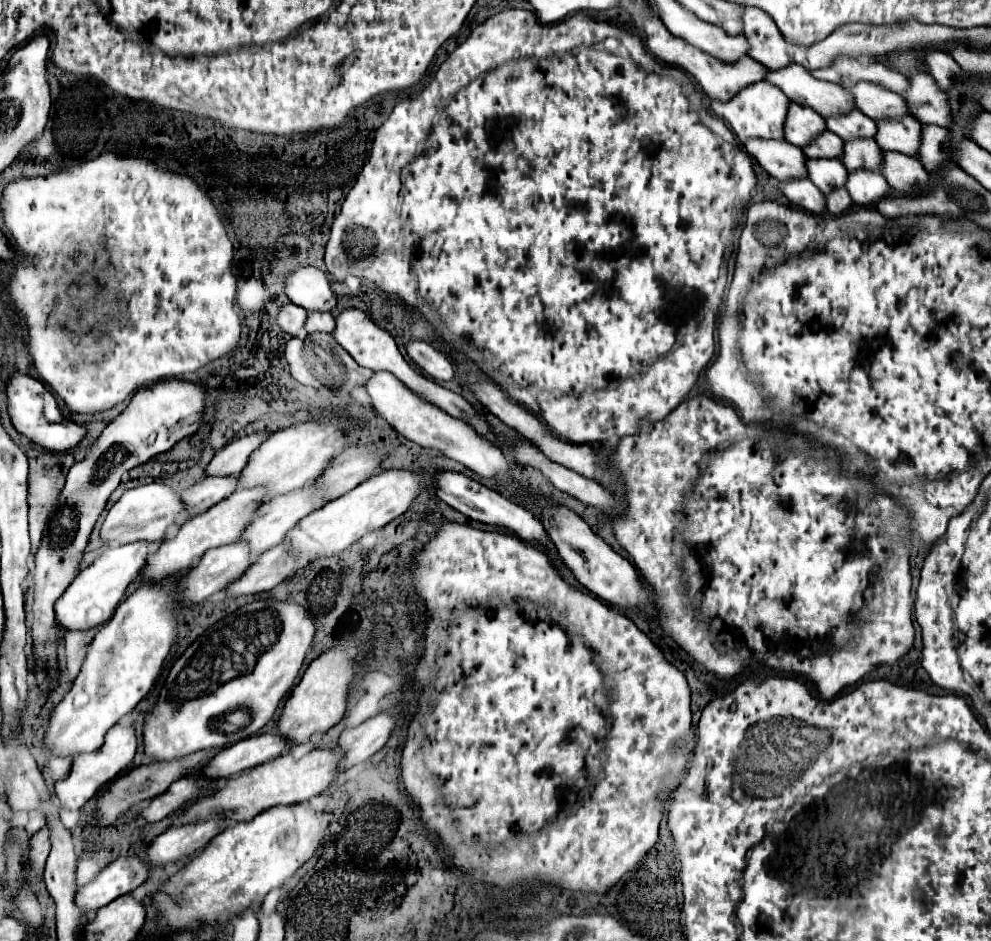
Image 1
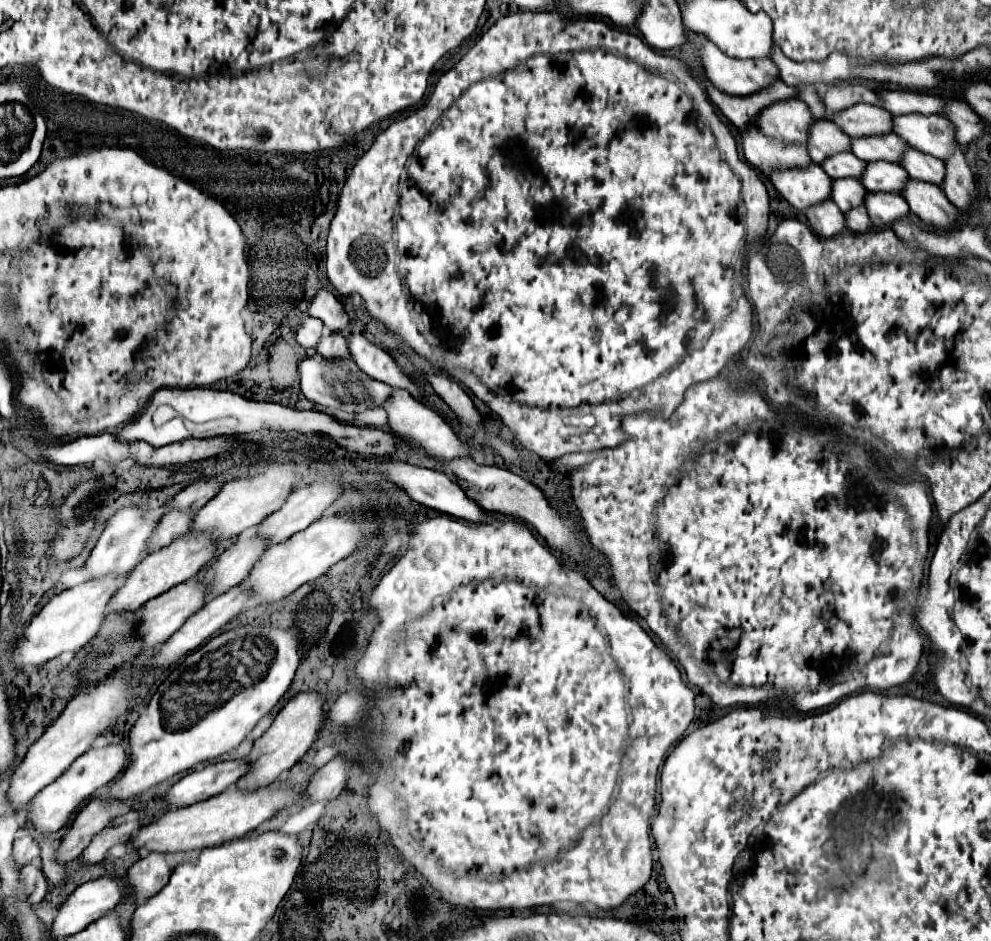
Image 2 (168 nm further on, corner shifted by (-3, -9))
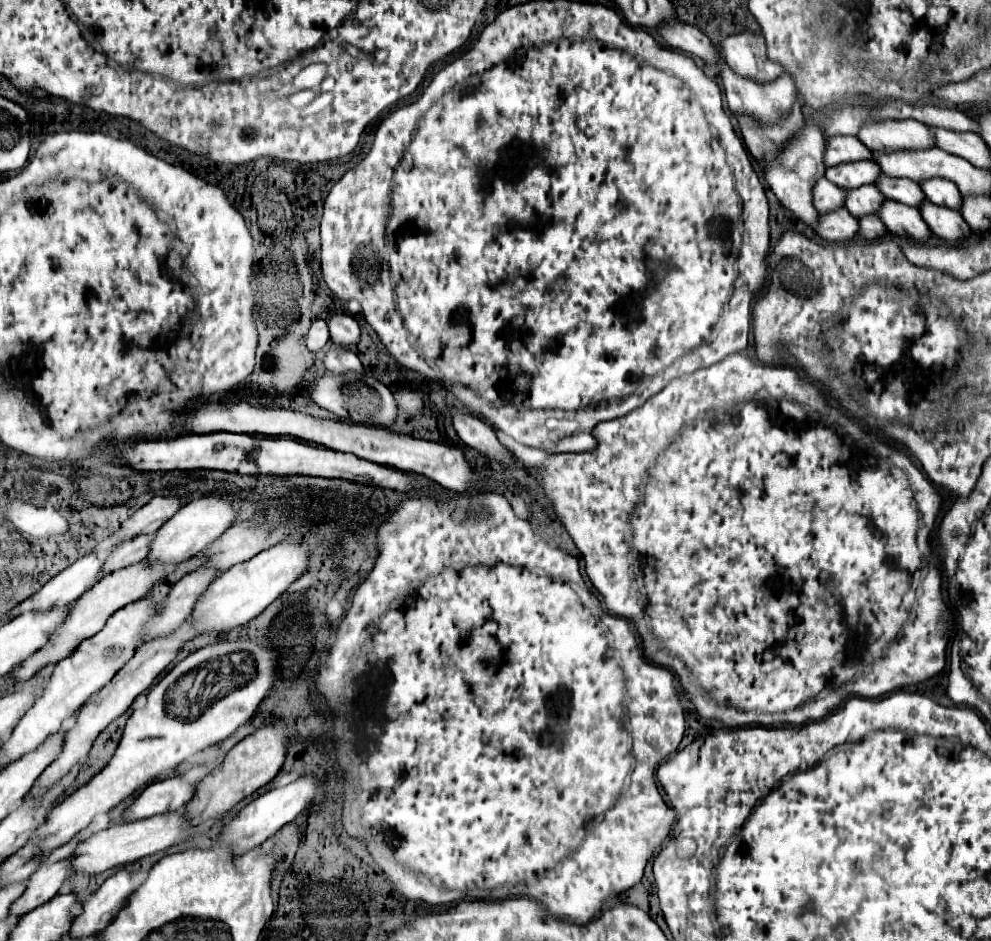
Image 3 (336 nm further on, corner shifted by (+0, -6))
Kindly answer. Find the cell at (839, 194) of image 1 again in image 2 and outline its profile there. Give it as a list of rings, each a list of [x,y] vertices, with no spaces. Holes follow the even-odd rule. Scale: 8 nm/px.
[[[857,206],[851,208],[849,212],[845,212],[845,224],[851,232],[865,232],[871,228],[871,220],[865,212],[865,206]]]

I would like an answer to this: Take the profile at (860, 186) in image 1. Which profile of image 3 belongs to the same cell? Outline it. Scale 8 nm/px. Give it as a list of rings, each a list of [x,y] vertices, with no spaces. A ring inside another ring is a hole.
[[[886,199],[882,209],[878,211],[878,217],[886,225],[886,229],[896,237],[910,237],[914,241],[928,241],[932,235],[930,227],[922,219],[916,207],[906,207],[898,201]]]

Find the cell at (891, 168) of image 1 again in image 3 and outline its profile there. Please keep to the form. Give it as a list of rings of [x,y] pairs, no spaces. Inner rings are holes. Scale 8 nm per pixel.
[[[924,201],[920,205],[920,213],[928,227],[932,229],[932,233],[944,241],[954,243],[960,239],[968,239],[968,235],[972,235],[972,229],[966,225],[964,217],[954,209],[938,207],[930,201]]]

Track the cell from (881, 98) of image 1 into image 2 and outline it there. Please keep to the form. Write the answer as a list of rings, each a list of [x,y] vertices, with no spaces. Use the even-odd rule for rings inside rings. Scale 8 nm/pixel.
[[[913,112],[893,116],[893,132],[907,144],[913,144],[913,148],[921,148],[921,152],[941,160],[949,156],[949,144],[957,144],[953,132],[949,132],[949,120],[939,114],[925,116]]]

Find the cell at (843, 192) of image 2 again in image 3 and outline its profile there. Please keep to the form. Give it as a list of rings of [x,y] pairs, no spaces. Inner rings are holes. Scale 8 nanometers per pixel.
[[[864,185],[860,189],[852,189],[848,191],[846,197],[846,209],[856,217],[864,217],[864,215],[876,215],[882,207],[882,203],[886,201],[886,197],[882,197],[882,193],[876,189],[876,185]]]

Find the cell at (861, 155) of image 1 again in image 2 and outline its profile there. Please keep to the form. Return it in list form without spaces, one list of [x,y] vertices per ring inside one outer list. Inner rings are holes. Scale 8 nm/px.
[[[869,162],[861,174],[861,184],[869,192],[885,190],[885,192],[901,192],[909,174],[893,162]]]

